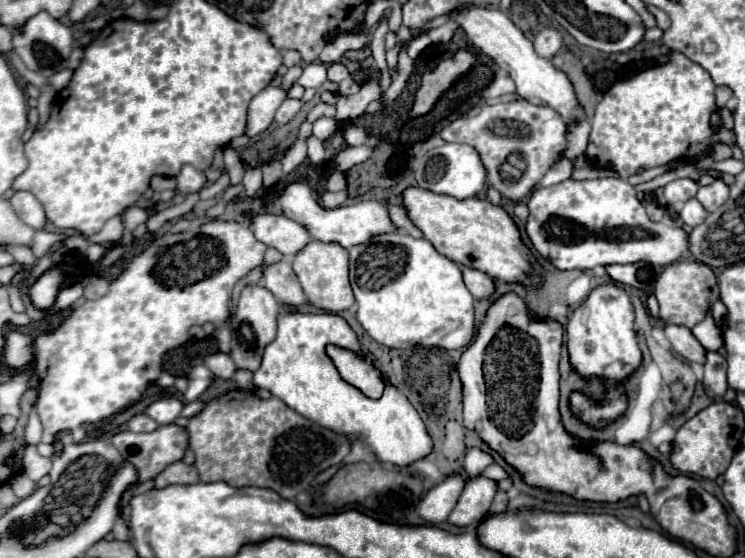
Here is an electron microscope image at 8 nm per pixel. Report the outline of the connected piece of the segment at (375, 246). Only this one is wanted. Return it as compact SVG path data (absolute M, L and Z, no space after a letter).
M392 231L392 233L382 233L382 235L374 235L370 241L362 243L362 245L354 245L348 249L350 251L350 283L352 283L352 291L354 291L354 297L356 297L356 305L358 305L358 311L356 311L356 319L360 321L360 325L364 327L364 331L378 343L386 345L386 347L396 347L396 349L406 349L406 347L416 347L416 345L422 345L422 347L444 347L444 349L460 349L464 345L468 345L472 341L472 335L474 335L474 297L468 293L462 277L460 277L460 267L450 261L448 257L440 255L426 239L414 239L406 233L398 233L398 231Z

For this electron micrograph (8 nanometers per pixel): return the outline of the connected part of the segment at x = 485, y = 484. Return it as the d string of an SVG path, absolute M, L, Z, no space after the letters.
M482 475L474 477L472 481L466 483L466 487L458 499L458 505L450 513L448 521L454 525L460 525L460 527L474 525L488 513L490 503L496 493L498 493L498 483L494 479L488 479Z

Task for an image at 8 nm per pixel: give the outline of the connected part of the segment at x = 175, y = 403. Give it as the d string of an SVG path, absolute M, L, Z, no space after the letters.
M164 397L164 399L158 399L152 405L148 405L146 415L152 417L160 425L168 425L168 423L174 423L174 419L180 415L182 407L184 405L176 397Z

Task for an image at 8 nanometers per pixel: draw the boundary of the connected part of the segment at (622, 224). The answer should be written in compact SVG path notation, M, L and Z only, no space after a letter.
M604 177L604 179L588 179L588 181L574 181L566 179L554 189L550 187L534 187L532 195L526 201L528 205L528 219L526 219L526 235L532 247L548 259L560 271L572 269L592 269L596 265L614 265L614 263L636 263L646 261L652 265L670 265L678 261L684 251L688 251L688 235L680 227L668 227L664 223L654 223L648 219L644 205L636 197L636 189L618 177Z

